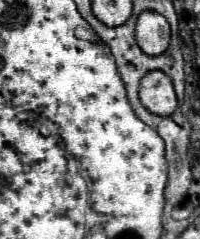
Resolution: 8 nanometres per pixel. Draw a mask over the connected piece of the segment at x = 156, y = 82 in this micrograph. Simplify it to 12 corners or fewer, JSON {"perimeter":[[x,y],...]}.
{"perimeter":[[158,70],[140,82],[140,102],[156,116],[172,116],[178,100]]}

